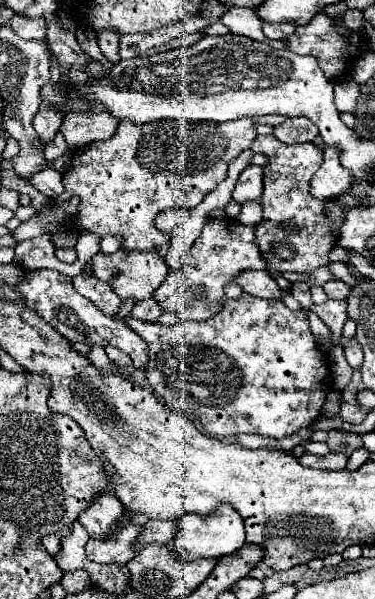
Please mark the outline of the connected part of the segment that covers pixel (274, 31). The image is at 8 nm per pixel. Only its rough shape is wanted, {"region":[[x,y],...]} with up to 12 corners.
{"region":[[265,23],[269,39],[285,39],[295,31],[291,23]]}

